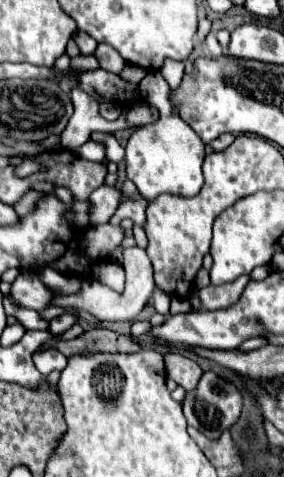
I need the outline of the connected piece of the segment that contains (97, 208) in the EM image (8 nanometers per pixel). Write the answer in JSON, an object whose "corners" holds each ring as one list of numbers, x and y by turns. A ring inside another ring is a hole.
{"corners":[[99,186,91,196,89,196,89,224,105,224,109,218,115,214,117,204,121,200,121,192,111,186]]}

